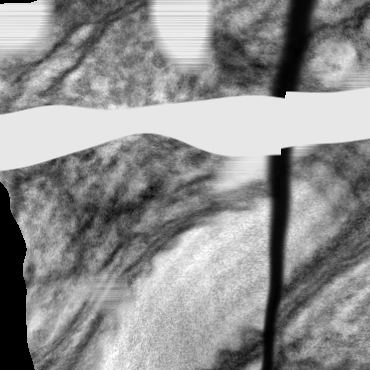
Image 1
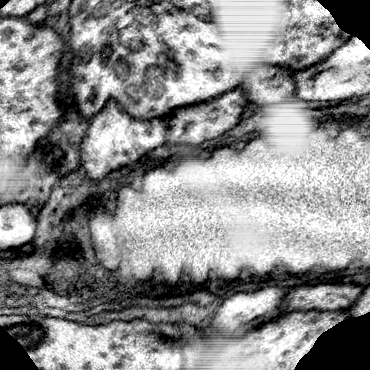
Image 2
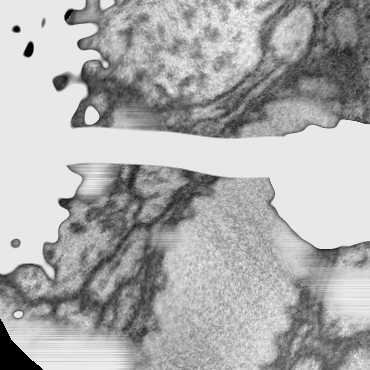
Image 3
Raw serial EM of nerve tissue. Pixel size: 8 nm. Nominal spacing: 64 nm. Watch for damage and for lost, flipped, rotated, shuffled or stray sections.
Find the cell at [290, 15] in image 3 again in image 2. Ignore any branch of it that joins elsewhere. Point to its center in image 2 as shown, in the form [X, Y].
[10, 229]

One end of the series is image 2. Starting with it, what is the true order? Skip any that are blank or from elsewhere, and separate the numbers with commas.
2, 1, 3

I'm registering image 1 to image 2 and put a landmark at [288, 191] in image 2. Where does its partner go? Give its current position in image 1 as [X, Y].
[174, 304]

